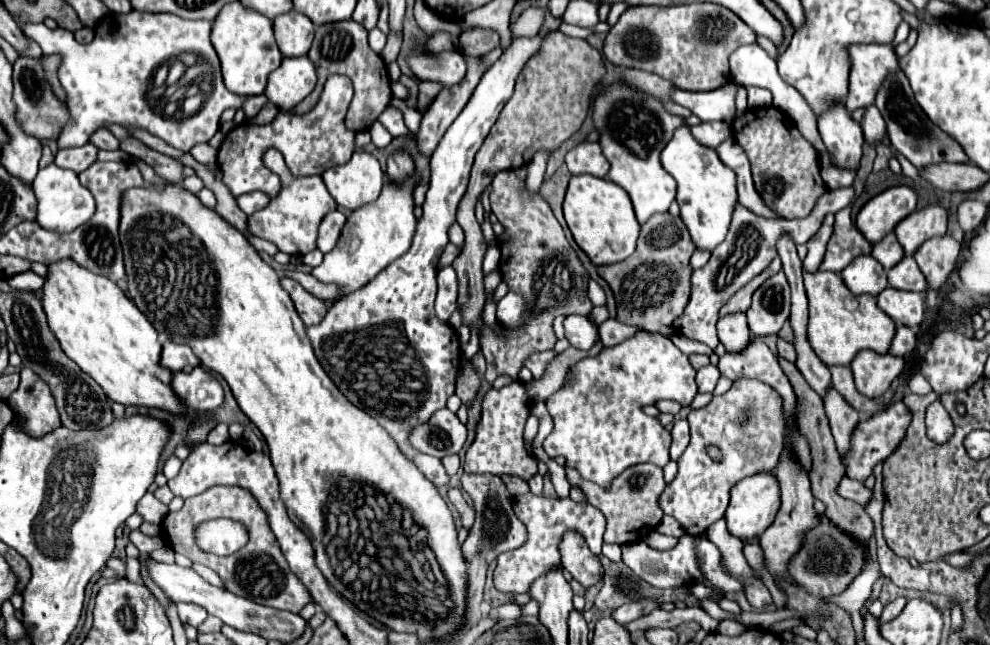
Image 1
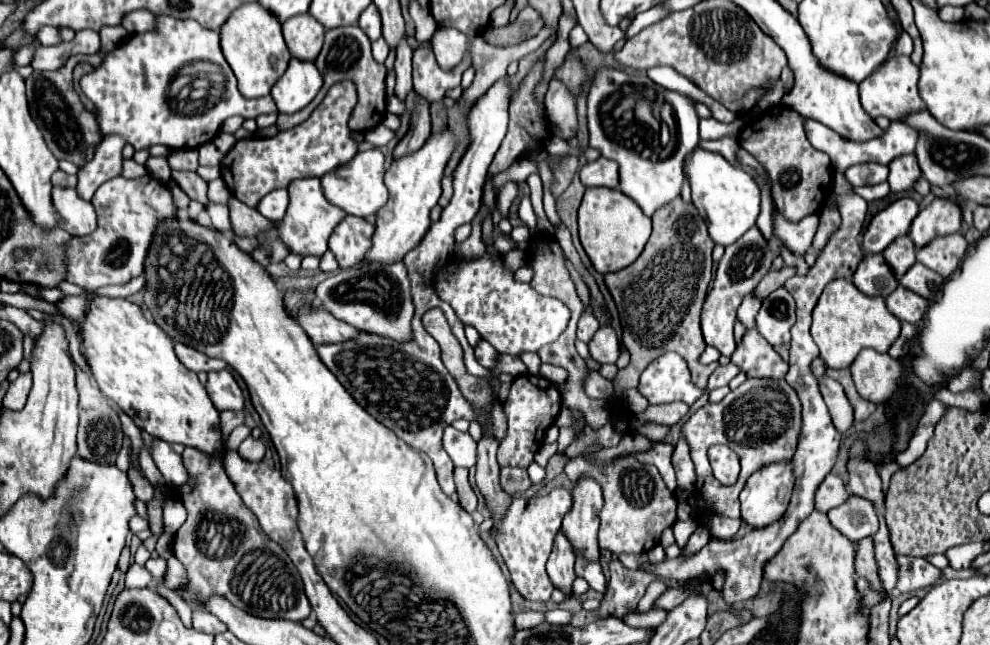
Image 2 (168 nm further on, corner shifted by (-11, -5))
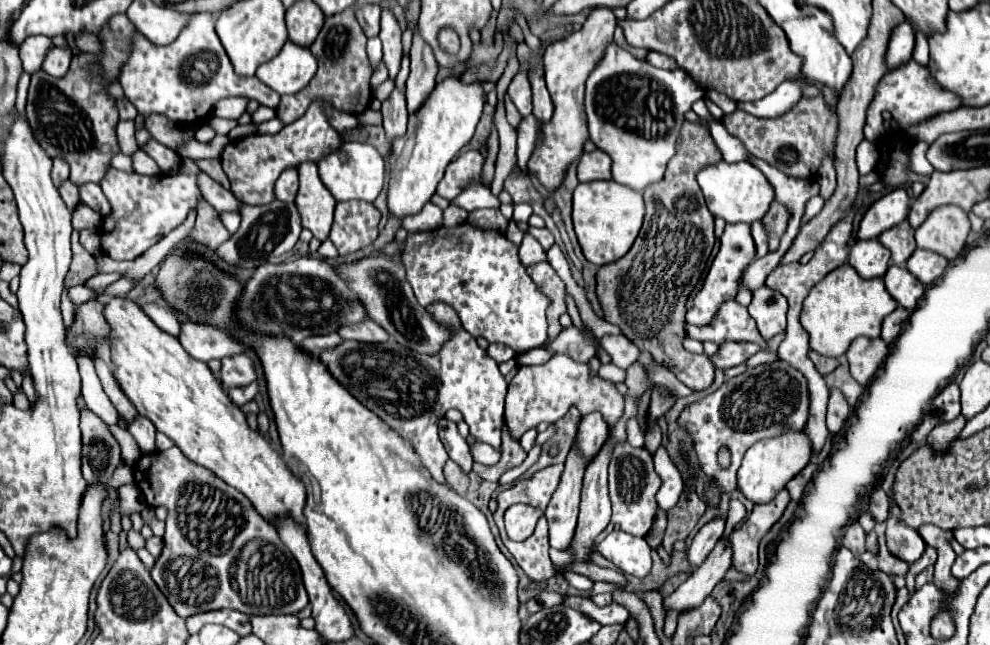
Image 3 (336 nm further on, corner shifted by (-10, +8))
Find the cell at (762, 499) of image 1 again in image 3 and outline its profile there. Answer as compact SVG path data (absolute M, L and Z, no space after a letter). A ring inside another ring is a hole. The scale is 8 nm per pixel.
M787 430L775 438L759 440L745 452L743 464L737 474L737 486L745 494L745 498L749 498L755 504L771 502L775 494L783 490L785 484L795 474L799 474L799 470L803 470L803 466L807 466L809 458L811 458L811 440L807 438L807 434L803 434L803 430L801 432Z

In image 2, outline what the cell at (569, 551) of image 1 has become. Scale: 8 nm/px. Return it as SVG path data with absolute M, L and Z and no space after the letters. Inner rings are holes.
M580 479L574 485L572 493L574 505L570 513L564 517L562 531L566 539L572 543L574 555L588 555L588 559L600 559L600 547L598 547L598 513L602 509L602 491L600 485L592 479Z

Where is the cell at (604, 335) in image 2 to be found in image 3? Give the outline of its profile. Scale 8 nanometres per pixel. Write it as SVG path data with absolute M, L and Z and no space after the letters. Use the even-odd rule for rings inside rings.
M623 334L619 336L603 336L601 338L601 346L605 348L605 352L611 356L611 362L619 368L629 368L633 362L637 362L641 350L631 344Z

